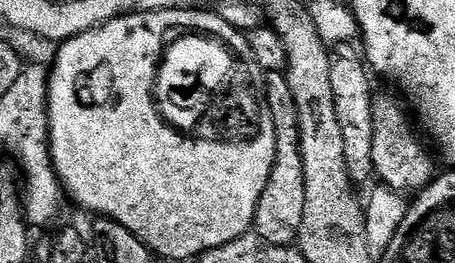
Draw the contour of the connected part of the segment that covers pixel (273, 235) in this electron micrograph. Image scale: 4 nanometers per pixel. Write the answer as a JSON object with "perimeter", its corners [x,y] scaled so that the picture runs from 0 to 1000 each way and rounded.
{"perimeter":[[[622,270],[591,274],[578,300],[576,380],[585,399],[585,437],[602,479],[607,582],[602,631],[593,646],[593,677],[585,692],[585,715],[576,722],[576,745],[567,753],[567,791],[558,814],[554,867],[560,894],[574,897],[585,920],[642,935],[653,924],[664,859],[664,798],[673,791],[655,418],[646,403],[646,357],[637,357],[633,293]]]}

